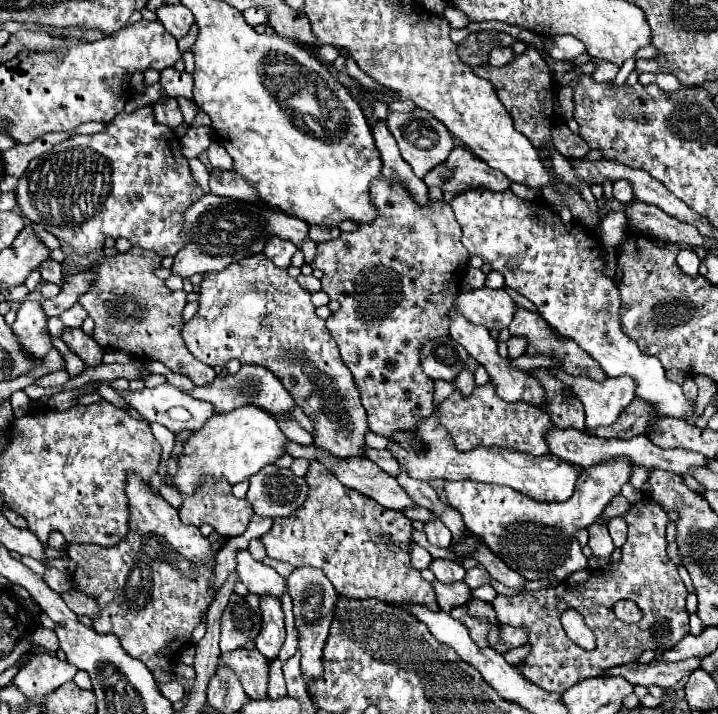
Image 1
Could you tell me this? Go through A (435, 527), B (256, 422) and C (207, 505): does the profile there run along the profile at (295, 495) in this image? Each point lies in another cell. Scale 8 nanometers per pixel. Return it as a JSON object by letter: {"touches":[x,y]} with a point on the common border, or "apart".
{"A":"apart","B":{"touches":[261,468]},"C":{"touches":[250,504]}}

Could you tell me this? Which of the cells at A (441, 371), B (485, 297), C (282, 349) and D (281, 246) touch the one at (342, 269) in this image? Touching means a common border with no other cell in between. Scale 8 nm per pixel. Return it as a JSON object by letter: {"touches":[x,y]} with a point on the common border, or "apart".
{"A":{"touches":[420,355]},"B":{"touches":[454,298]},"C":{"touches":[350,372]},"D":"apart"}

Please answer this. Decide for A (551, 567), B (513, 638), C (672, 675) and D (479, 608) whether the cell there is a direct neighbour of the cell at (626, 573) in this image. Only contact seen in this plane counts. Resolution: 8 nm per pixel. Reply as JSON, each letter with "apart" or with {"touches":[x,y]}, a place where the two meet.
{"A":{"touches":[573,572]},"B":{"touches":[518,626]},"C":{"touches":[619,665]},"D":{"touches":[494,611]}}

